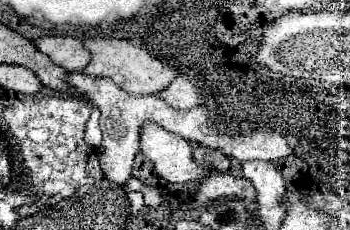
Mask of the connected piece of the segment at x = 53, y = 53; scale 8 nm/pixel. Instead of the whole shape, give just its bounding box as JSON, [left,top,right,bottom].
[34,36,92,72]

